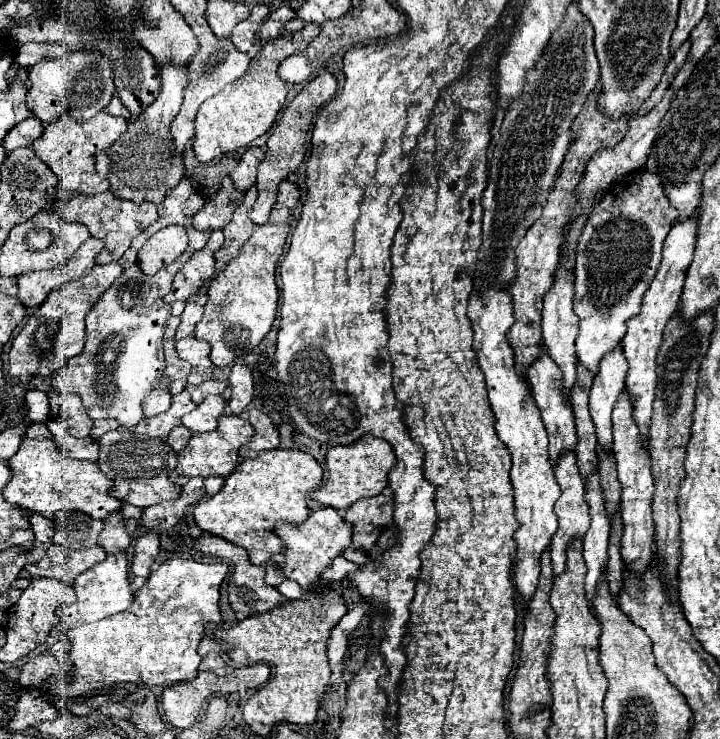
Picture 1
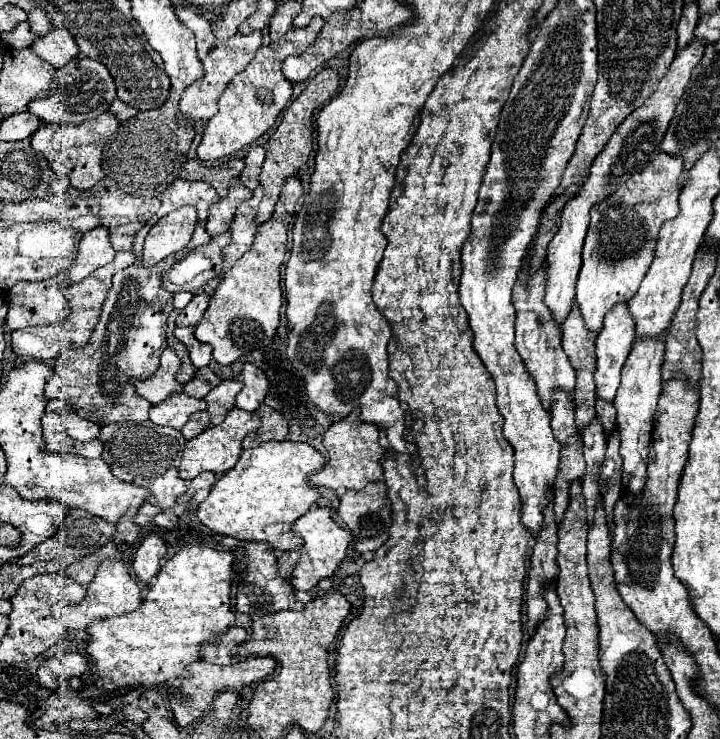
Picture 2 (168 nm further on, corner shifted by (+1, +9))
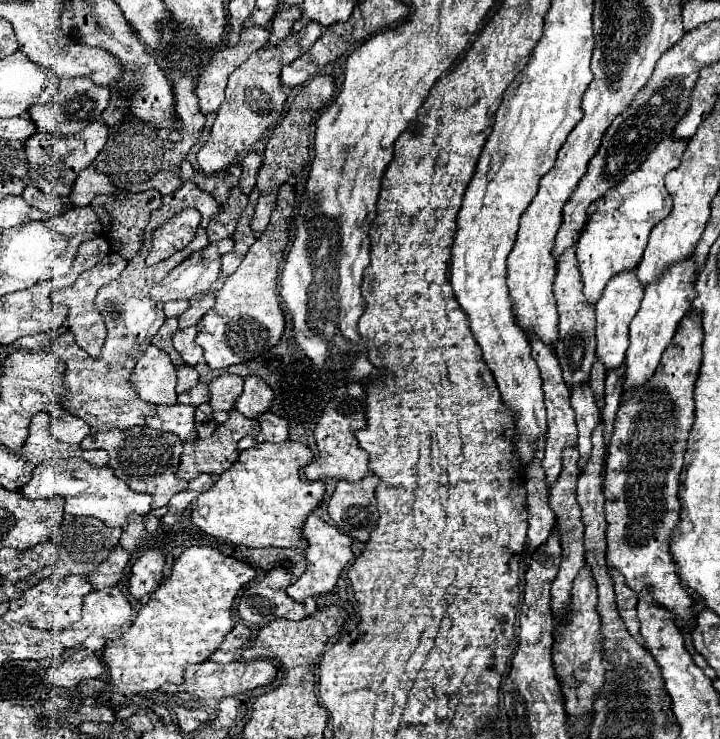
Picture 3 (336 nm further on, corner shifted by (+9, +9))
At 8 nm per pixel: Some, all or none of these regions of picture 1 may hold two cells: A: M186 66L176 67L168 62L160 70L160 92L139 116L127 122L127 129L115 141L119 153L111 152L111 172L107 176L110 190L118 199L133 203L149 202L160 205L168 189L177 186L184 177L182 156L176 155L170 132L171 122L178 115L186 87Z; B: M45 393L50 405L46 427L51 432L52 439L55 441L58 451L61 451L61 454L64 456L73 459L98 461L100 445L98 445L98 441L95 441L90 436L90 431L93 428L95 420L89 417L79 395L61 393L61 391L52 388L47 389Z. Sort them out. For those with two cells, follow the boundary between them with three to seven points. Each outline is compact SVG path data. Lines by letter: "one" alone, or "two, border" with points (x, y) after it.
A: one
B: two, border (48, 420), (61, 420), (76, 437), (84, 438), (89, 436)

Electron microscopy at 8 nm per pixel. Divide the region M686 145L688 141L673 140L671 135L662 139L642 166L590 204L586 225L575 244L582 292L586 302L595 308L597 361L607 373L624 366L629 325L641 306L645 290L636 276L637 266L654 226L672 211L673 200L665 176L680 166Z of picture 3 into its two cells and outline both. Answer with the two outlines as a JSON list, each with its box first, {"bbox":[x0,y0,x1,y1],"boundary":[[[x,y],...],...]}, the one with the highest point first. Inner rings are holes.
[{"bbox":[575,135,686,306],"boundary":[[[671,135],[666,136],[642,166],[588,207],[587,222],[575,244],[575,255],[583,282],[582,292],[590,306],[598,303],[613,276],[637,269],[654,226],[672,211],[673,200],[665,176],[680,166],[686,145],[686,140],[673,140]]]},{"bbox":[595,269,645,372],"boundary":[[[637,269],[616,274],[609,280],[595,308],[595,339],[597,361],[605,367],[605,372],[624,366],[627,346],[629,345],[629,325],[636,316],[643,299],[645,287],[638,281]]]}]

